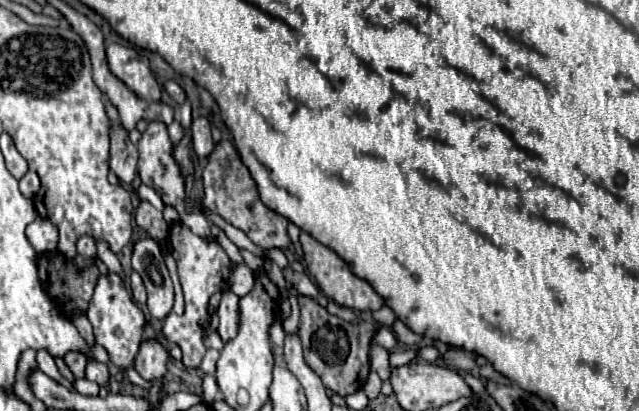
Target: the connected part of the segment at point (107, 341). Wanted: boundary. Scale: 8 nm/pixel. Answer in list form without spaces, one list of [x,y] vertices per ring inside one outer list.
[[[109,273],[107,277],[99,277],[95,293],[91,297],[87,317],[93,325],[95,331],[95,341],[103,345],[109,351],[109,357],[117,367],[127,367],[131,365],[129,359],[135,359],[139,351],[139,343],[143,337],[143,327],[145,327],[145,317],[141,309],[135,305],[131,293],[125,289],[123,279],[115,273]]]

